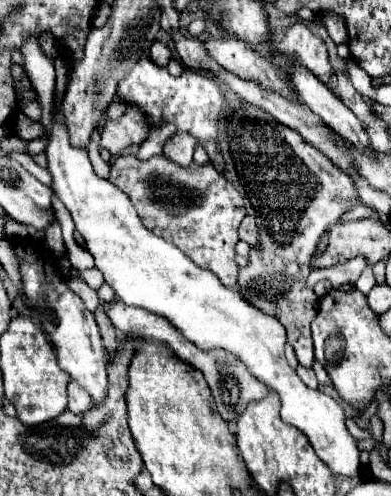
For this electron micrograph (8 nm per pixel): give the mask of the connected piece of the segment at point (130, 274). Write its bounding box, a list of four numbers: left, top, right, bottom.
[19,35,361,479]

